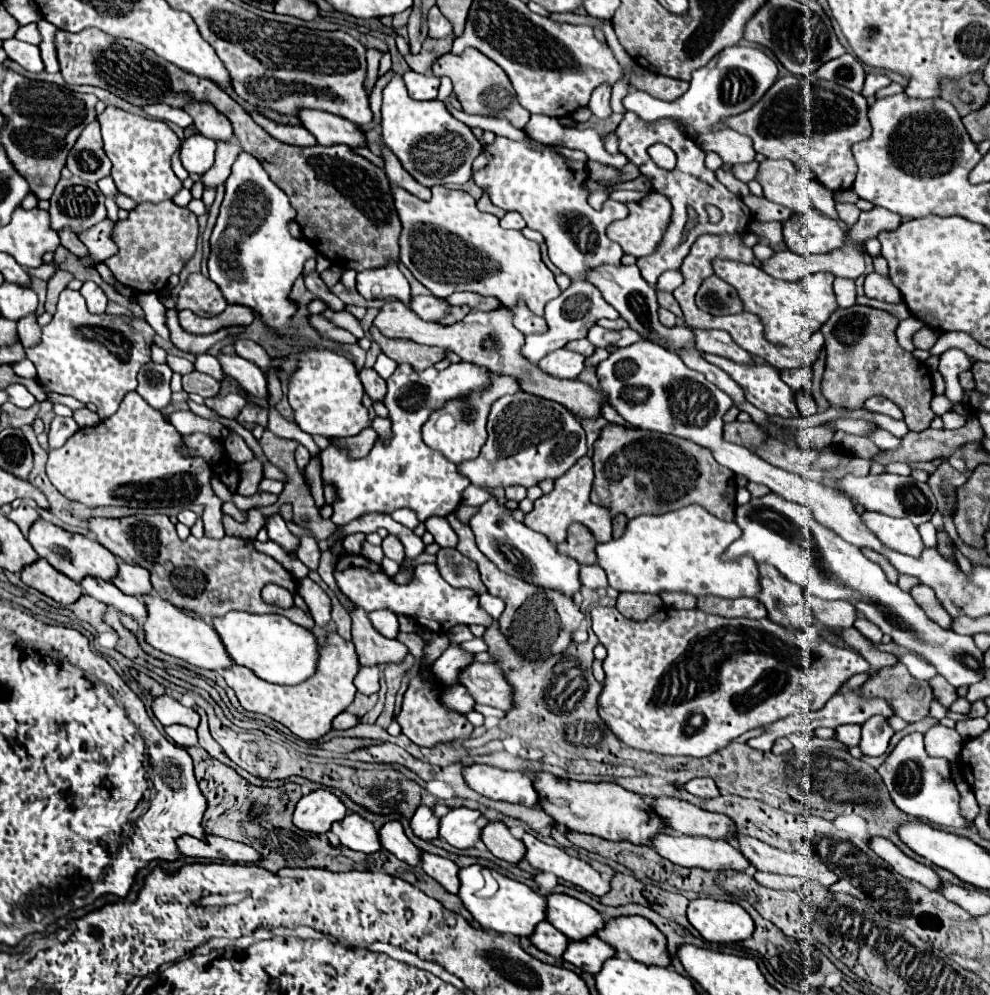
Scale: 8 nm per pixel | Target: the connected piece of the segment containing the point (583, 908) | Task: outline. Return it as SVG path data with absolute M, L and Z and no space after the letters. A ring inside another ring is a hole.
M546 896L546 920L570 940L582 940L604 926L602 916L588 904L568 896Z

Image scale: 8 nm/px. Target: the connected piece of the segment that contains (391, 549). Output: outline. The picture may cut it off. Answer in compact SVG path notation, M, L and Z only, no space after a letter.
M388 534L388 536L384 538L384 542L382 542L382 550L384 550L384 554L386 554L388 558L392 558L394 562L398 562L398 564L404 562L404 546L402 546L402 542L400 542L396 536Z

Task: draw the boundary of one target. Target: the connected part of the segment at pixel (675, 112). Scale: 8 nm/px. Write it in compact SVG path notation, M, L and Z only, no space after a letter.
M728 46L720 54L716 54L704 68L692 74L688 92L680 96L678 100L664 102L664 100L652 98L646 92L632 88L624 96L622 104L626 110L636 112L642 120L674 116L682 120L696 134L706 134L706 132L714 132L716 126L722 124L724 118L750 110L768 92L776 76L778 76L778 68L774 60L770 60L762 50L750 48L750 46Z

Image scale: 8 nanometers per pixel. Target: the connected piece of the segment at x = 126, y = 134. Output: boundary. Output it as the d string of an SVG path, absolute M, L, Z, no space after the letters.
M106 106L106 110L98 114L98 122L102 126L104 152L112 162L110 176L122 194L132 198L136 204L158 204L170 200L182 188L182 182L176 178L170 166L170 160L182 142L166 122L142 118L114 106Z

